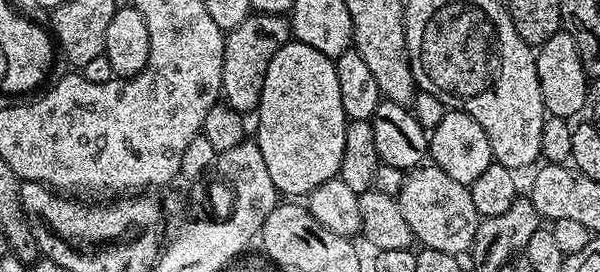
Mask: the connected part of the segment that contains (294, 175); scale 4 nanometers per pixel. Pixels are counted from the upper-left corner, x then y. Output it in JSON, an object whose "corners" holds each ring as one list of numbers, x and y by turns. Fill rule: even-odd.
{"corners":[[291,40,272,56,268,72,264,72,264,88,260,92,260,104,256,111,258,117,258,135,256,141,264,155,264,165,268,167,268,176,276,184,279,195,305,196,311,194,320,184,338,177,340,160,344,156,344,132,347,116,340,96,340,80,336,80,334,59,308,48,308,44]]}

